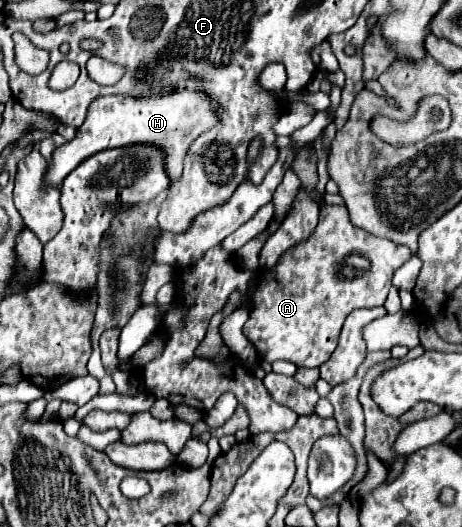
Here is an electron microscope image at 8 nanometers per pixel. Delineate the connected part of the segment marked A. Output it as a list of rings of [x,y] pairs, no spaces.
[[[323,203],[319,223],[309,239],[289,247],[275,267],[257,271],[253,309],[243,327],[259,359],[293,361],[297,367],[319,367],[339,345],[347,315],[359,307],[385,303],[393,271],[411,257],[411,249],[379,239],[351,223],[345,205]]]

